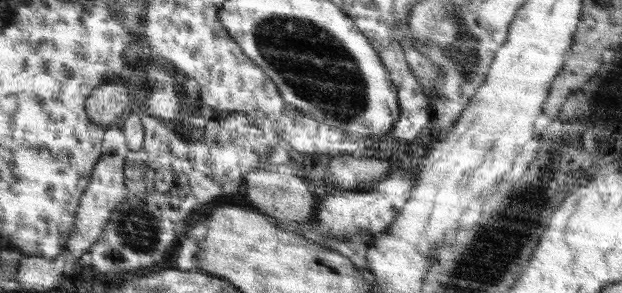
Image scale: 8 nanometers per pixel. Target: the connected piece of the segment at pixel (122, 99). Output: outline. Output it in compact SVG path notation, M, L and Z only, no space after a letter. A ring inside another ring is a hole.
M115 80L101 85L101 90L88 98L87 111L94 123L104 128L119 124L129 112L129 97L127 87Z

